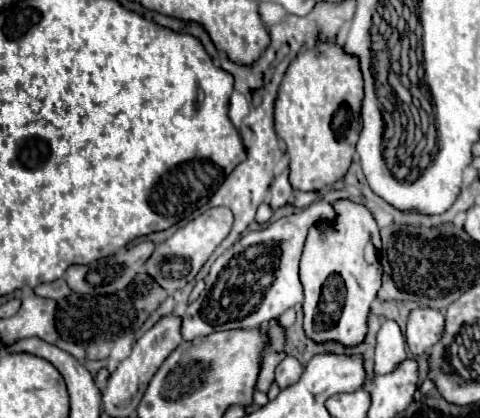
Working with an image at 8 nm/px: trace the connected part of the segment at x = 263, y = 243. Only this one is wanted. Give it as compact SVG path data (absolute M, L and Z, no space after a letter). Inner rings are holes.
M326 200L312 202L294 216L280 218L264 230L244 234L230 250L226 250L206 276L206 290L194 300L182 316L180 334L184 340L208 336L214 330L254 328L270 318L282 316L288 308L304 299L299 278L299 263L306 234L312 226L336 220L334 206Z

